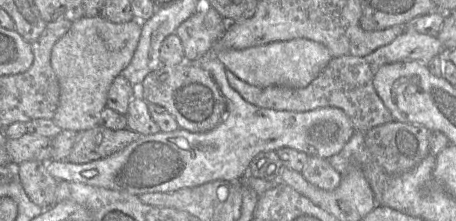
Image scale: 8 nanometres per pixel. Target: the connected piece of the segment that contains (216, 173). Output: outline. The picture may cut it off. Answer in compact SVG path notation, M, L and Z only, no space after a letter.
M212 58L210 61L206 61L202 64L202 68L209 72L212 76L213 80L217 84L218 88L220 89L222 95L225 97L227 101L227 114L223 121L216 126L214 129L208 132L200 132L200 133L192 133L187 130L179 128L173 132L158 132L156 134L151 135L144 135L140 136L135 142L131 143L124 149L102 159L94 160L84 164L75 164L68 160L57 161L53 159L48 159L46 161L41 161L44 163L45 168L47 169L48 173L56 178L58 181L71 181L71 182L80 182L91 186L101 187L109 190L121 191L126 192L131 195L141 196L143 194L149 193L168 193L174 192L183 188L191 188L200 186L209 182L214 181L222 181L222 182L237 182L240 181L245 175L248 174L249 171L249 164L252 159L261 152L267 151L276 151L282 147L289 147L296 149L298 151L302 151L306 153L308 156L316 156L320 158L329 158L335 154L338 154L345 144L350 140L352 135L355 133L355 129L352 125L350 118L346 115L346 113L336 107L322 107L315 110L310 110L306 112L293 112L293 111L278 111L272 110L267 108L261 108L255 104L251 104L247 102L236 90L234 90L227 79L226 76L226 67L224 64L219 61L217 58Z

